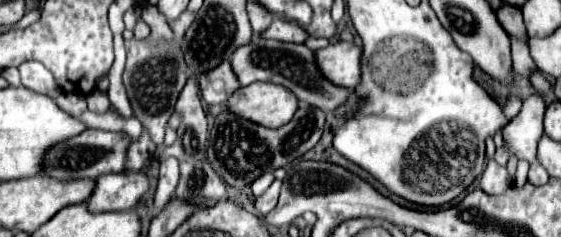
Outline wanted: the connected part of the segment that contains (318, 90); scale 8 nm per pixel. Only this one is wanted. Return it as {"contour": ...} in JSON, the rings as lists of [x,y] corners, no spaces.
{"contour":[[[252,39],[246,47],[240,47],[232,55],[232,69],[238,75],[242,85],[250,85],[254,81],[270,81],[288,87],[302,103],[308,103],[312,107],[322,109],[324,113],[332,113],[340,105],[348,101],[354,91],[346,87],[338,87],[332,81],[328,81],[316,63],[316,53],[308,49],[306,45],[296,43],[282,43],[274,39]]]}

